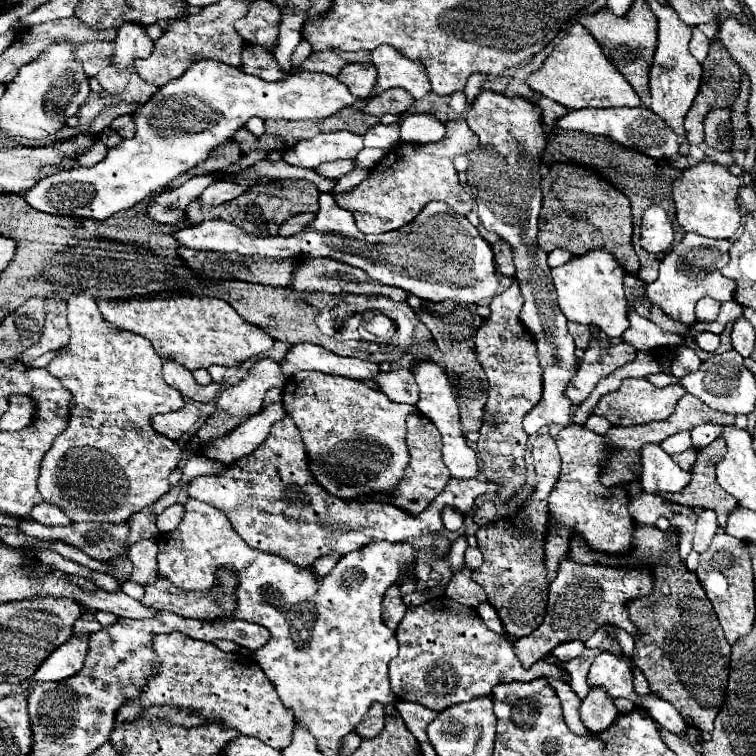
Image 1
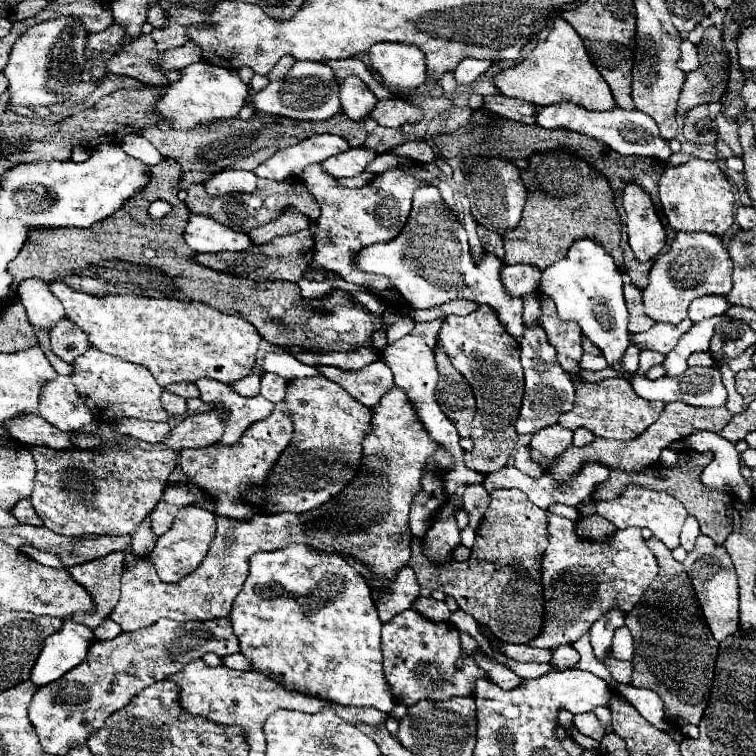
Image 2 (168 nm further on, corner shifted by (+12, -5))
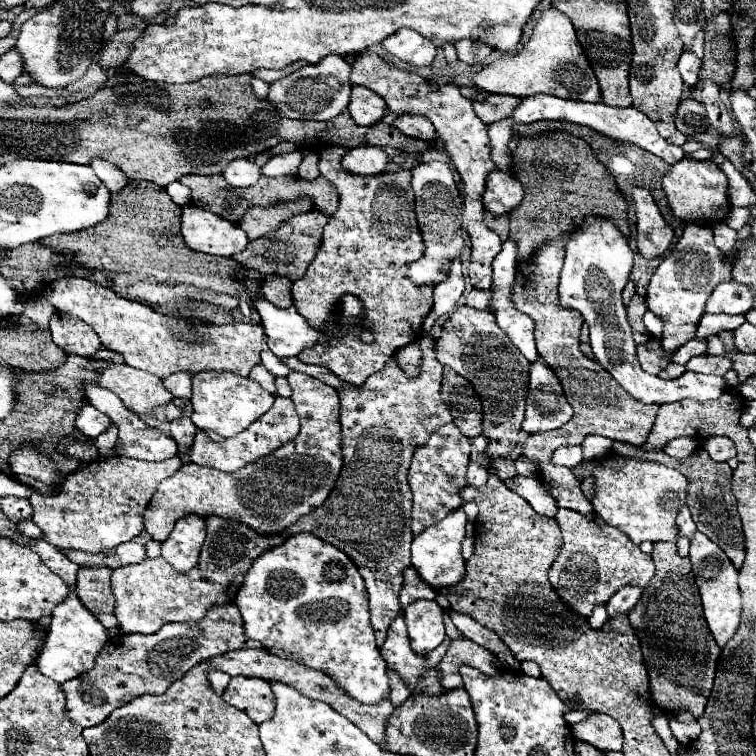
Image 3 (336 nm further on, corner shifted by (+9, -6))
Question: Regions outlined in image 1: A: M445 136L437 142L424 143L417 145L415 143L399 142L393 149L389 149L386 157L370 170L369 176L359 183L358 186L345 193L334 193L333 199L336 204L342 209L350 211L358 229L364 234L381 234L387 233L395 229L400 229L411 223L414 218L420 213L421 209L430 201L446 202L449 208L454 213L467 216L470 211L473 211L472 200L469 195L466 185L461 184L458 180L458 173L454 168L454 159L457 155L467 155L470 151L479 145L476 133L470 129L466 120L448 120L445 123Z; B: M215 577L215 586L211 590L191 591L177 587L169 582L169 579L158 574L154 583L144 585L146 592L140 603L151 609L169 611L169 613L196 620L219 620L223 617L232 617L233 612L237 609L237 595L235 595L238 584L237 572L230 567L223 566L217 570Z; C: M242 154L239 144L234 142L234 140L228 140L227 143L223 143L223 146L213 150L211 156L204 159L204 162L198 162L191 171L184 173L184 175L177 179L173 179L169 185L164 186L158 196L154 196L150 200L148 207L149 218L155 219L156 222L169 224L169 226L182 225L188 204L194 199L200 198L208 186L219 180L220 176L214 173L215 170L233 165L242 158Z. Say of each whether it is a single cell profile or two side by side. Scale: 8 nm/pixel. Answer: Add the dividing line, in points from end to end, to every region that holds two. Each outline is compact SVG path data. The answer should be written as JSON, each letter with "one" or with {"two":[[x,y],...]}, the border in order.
{"A":"one","B":"one","C":{"two":[[213,173],[192,176],[180,186],[162,191]]}}

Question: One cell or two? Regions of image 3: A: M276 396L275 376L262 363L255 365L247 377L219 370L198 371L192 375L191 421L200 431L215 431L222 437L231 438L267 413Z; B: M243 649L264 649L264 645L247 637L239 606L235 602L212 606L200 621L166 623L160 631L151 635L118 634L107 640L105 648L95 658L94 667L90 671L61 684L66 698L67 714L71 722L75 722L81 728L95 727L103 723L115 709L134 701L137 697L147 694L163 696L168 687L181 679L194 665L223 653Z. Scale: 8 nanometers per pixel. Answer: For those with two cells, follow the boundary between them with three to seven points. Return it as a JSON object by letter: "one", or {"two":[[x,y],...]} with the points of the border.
{"A":{"two":[[247,376],[258,382],[275,396]]},"B":"one"}

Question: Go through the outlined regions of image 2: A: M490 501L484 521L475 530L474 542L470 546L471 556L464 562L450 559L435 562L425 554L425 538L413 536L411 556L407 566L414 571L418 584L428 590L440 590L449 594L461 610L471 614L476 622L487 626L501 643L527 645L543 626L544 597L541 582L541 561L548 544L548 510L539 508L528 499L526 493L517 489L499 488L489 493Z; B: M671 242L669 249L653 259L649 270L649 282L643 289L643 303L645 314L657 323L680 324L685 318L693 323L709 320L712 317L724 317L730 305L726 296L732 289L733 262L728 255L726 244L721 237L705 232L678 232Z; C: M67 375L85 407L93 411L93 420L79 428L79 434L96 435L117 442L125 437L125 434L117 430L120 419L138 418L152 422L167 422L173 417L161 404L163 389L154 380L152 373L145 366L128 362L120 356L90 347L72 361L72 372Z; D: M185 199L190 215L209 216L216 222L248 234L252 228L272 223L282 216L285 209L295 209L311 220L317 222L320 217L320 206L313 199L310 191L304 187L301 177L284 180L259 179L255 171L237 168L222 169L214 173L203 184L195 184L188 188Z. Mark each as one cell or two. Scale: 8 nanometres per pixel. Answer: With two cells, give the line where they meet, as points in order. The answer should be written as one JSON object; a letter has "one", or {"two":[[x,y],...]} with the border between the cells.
{"A":"one","B":{"two":[[725,297],[713,294],[696,297],[687,307],[689,316]]},"C":"one","D":{"two":[[259,179],[253,191],[232,192],[218,196],[209,195],[203,189],[203,184]]}}

